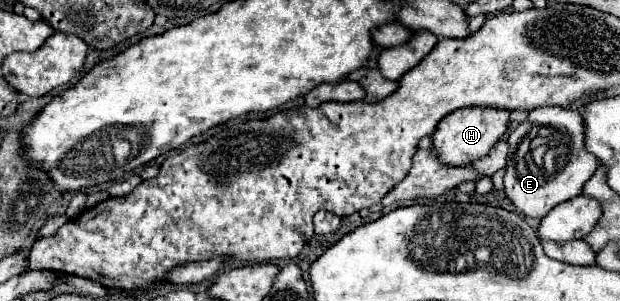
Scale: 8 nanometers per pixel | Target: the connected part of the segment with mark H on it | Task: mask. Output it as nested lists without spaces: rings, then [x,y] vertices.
[[[465,108],[465,112],[453,112],[441,120],[433,134],[433,152],[445,166],[471,166],[483,158],[495,142],[501,140],[509,124],[509,112],[489,112],[489,108]]]

